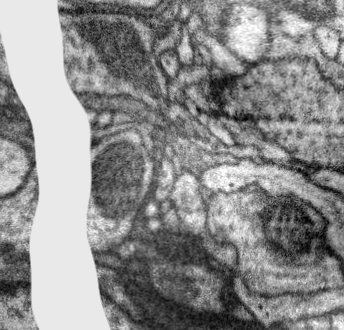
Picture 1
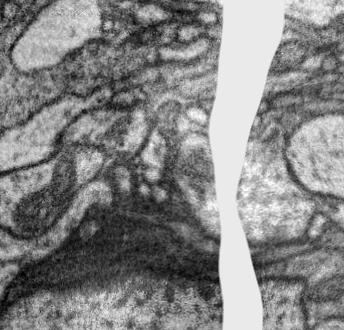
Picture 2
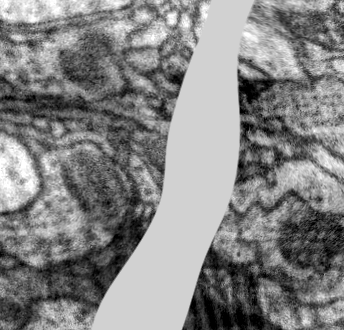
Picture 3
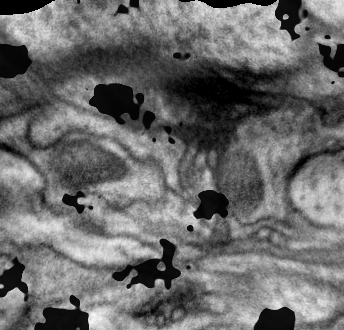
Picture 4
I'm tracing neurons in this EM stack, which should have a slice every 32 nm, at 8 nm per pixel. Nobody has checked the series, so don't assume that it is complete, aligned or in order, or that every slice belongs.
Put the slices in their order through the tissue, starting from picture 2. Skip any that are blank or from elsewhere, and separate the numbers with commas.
2, 4, 3, 1

